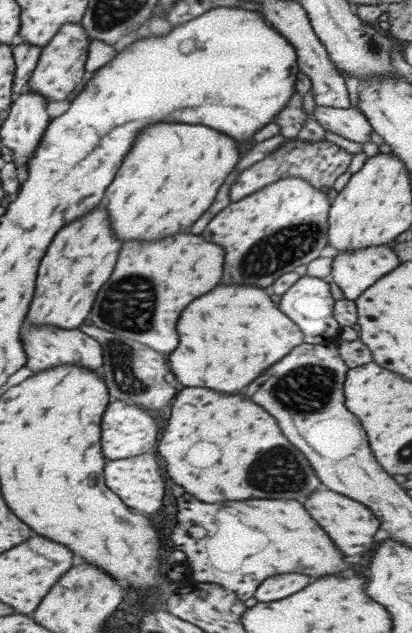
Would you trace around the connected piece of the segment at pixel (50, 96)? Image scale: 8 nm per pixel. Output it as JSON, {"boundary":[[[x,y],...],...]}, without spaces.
{"boundary":[[[64,23],[58,27],[58,31],[49,43],[41,48],[36,65],[28,78],[27,89],[46,97],[46,102],[67,99],[67,96],[81,85],[86,76],[84,60],[88,55],[88,42],[90,37],[86,35],[80,23]]]}

